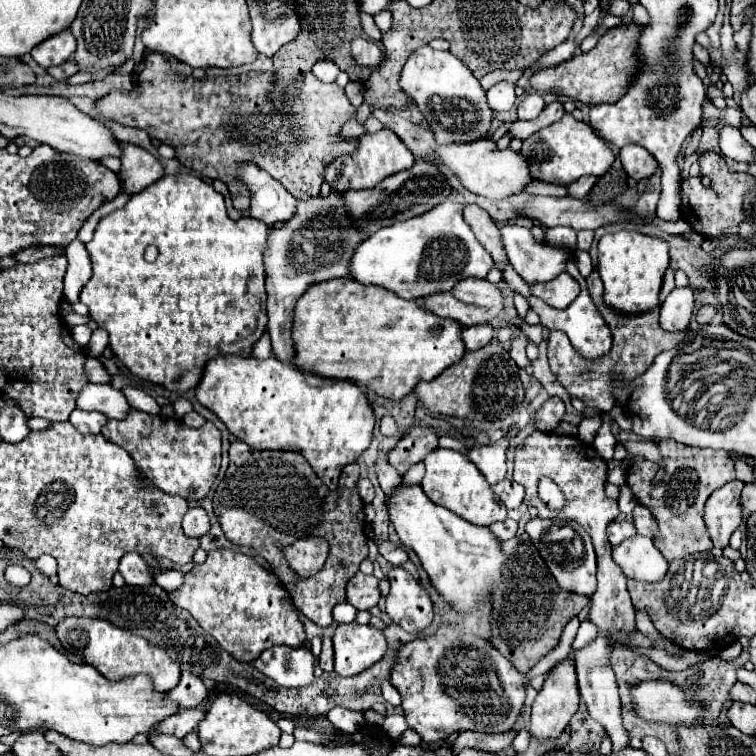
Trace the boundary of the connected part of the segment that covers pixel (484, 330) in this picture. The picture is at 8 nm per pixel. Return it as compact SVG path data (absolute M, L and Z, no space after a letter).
M471 325L471 327L465 327L465 331L461 333L461 339L465 343L465 349L467 351L477 351L481 347L485 347L491 339L493 339L493 327L491 325Z

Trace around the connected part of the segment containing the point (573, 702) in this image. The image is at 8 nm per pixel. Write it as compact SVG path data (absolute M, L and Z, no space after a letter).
M561 661L557 663L549 673L543 683L543 689L539 691L537 699L533 701L533 711L531 711L531 725L529 725L529 735L535 737L537 741L549 741L557 739L563 729L569 725L571 717L579 709L579 687L577 687L577 675L575 675L575 663L573 661Z

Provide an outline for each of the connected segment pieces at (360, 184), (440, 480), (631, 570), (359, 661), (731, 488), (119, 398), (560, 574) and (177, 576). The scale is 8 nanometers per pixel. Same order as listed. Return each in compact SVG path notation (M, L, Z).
M381 129L359 137L357 153L351 153L333 161L333 165L329 165L327 169L327 181L331 183L333 191L341 191L341 193L349 189L369 189L381 183L385 177L397 173L399 169L409 169L409 167L411 167L411 151L391 129Z
M435 449L425 457L425 467L427 473L421 481L421 487L427 497L437 505L447 507L449 511L479 527L489 527L495 521L507 519L505 505L497 501L497 495L491 491L491 485L485 481L485 477L481 477L479 469L469 461L467 455L451 449Z
M635 535L613 547L613 561L623 569L629 579L637 581L661 581L667 573L667 559L653 545L651 537Z
M347 623L337 625L333 635L335 645L335 671L341 677L357 675L375 665L387 651L385 637L371 625Z
M731 481L729 485L723 485L707 499L703 519L709 531L709 537L715 547L723 549L729 545L731 533L741 523L741 505L739 505L739 493L743 489L741 481Z
M89 383L77 397L77 407L83 411L99 411L109 419L125 419L131 411L125 395L111 385Z
M535 517L525 525L525 531L531 539L531 543L537 547L539 555L543 557L547 569L551 571L551 575L555 577L555 581L561 585L561 589L571 591L571 593L579 593L579 595L591 595L597 587L597 561L595 561L595 551L593 551L593 543L591 537L585 533L585 529L581 525L577 525L575 521L567 521L567 519L541 519Z
M149 565L149 569L153 571L155 583L165 591L175 591L183 585L183 573L181 571L155 571L155 567L151 567L151 565Z

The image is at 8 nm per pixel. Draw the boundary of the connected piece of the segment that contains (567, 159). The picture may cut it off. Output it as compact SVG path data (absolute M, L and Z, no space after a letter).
M565 113L561 121L549 125L549 127L543 127L537 133L533 133L531 137L527 137L523 141L521 153L531 163L533 175L537 179L541 179L545 183L555 183L555 185L569 185L583 175L601 177L615 161L615 155L609 149L607 141L597 137L597 133L593 133L591 125L587 125L585 121L577 121L569 113Z

